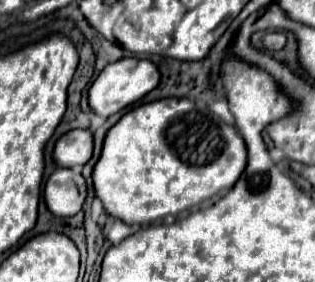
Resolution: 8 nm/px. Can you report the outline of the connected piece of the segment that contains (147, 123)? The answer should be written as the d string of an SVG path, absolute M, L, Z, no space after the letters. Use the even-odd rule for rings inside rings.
M164 98L142 104L126 112L106 134L100 160L94 166L94 194L102 200L104 210L128 226L154 222L164 216L176 216L202 200L230 188L246 168L246 146L234 126L224 124L208 108L198 108L188 98Z

